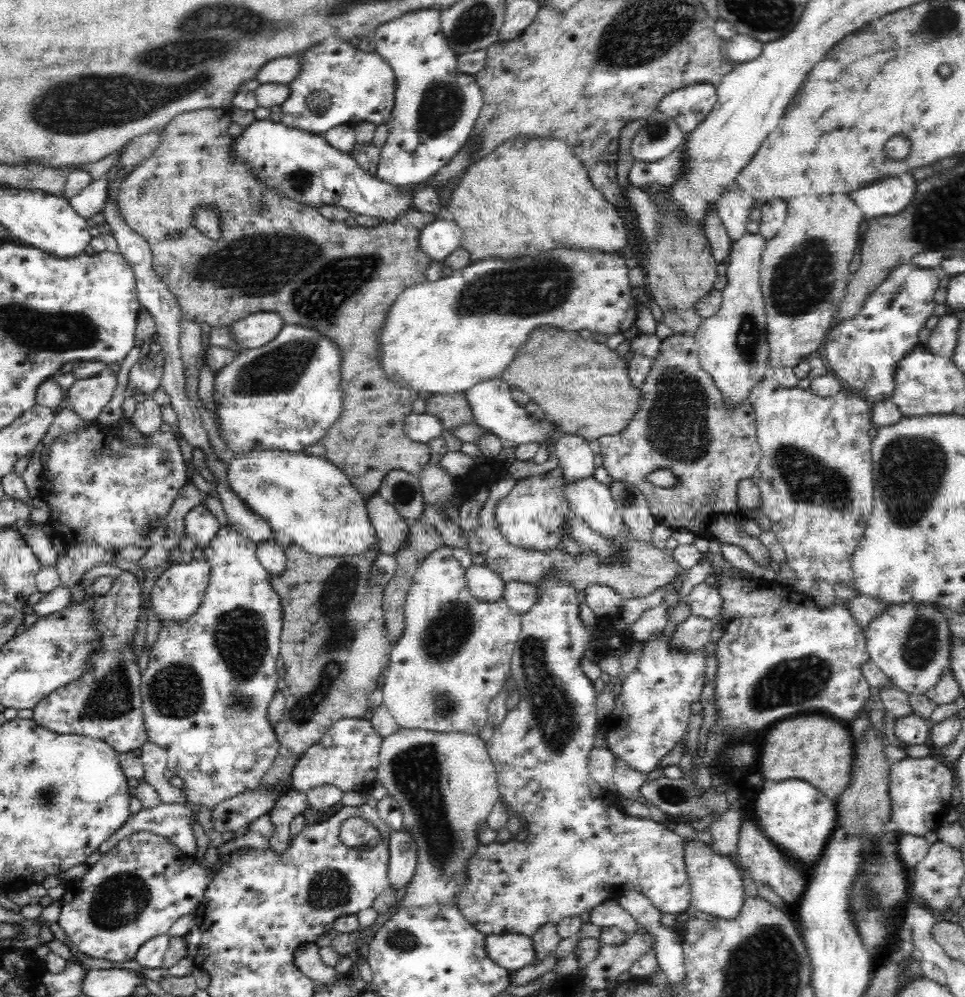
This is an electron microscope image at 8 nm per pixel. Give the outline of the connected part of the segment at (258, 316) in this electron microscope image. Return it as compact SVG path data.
M259 311L232 323L231 331L240 350L248 350L274 340L284 324L278 314Z

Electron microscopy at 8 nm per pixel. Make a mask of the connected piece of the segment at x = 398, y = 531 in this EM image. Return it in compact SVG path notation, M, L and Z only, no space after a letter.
M378 492L370 494L365 504L370 522L376 529L381 552L390 555L398 552L408 536L408 523Z

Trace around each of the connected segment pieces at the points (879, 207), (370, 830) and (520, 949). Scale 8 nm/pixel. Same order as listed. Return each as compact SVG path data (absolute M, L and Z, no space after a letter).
M911 173L878 178L867 186L850 192L866 220L876 217L894 216L910 204L916 180Z
M359 817L347 819L340 826L339 839L352 850L372 850L382 840L380 831Z
M486 935L484 947L496 965L511 972L524 968L534 960L532 939L524 935Z

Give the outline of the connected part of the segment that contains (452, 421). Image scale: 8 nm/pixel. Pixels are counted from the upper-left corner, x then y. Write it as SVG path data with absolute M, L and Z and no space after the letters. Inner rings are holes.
M464 393L432 395L425 400L424 412L438 417L444 431L458 430L473 421L471 406Z

